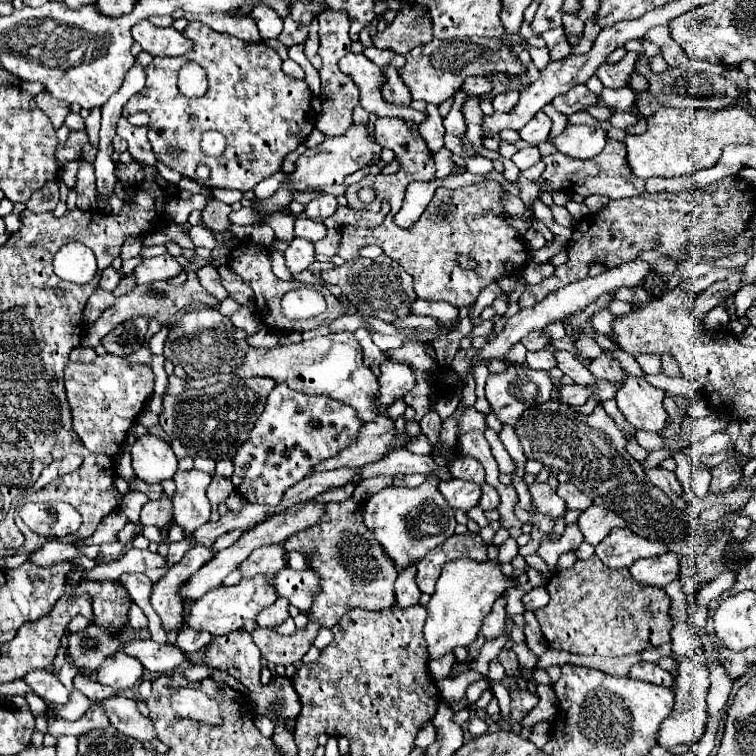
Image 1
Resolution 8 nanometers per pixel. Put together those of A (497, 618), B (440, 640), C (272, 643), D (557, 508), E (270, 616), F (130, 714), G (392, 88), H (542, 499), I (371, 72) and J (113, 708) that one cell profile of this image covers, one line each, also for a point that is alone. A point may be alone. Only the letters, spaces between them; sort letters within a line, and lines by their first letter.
A
B
C
D H
E
F J
G
I

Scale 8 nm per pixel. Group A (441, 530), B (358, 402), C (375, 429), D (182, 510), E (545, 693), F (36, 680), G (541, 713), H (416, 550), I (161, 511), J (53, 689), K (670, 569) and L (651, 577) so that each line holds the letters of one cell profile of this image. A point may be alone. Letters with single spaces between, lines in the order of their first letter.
A H
B
C
D
E G
F J
I
K L

